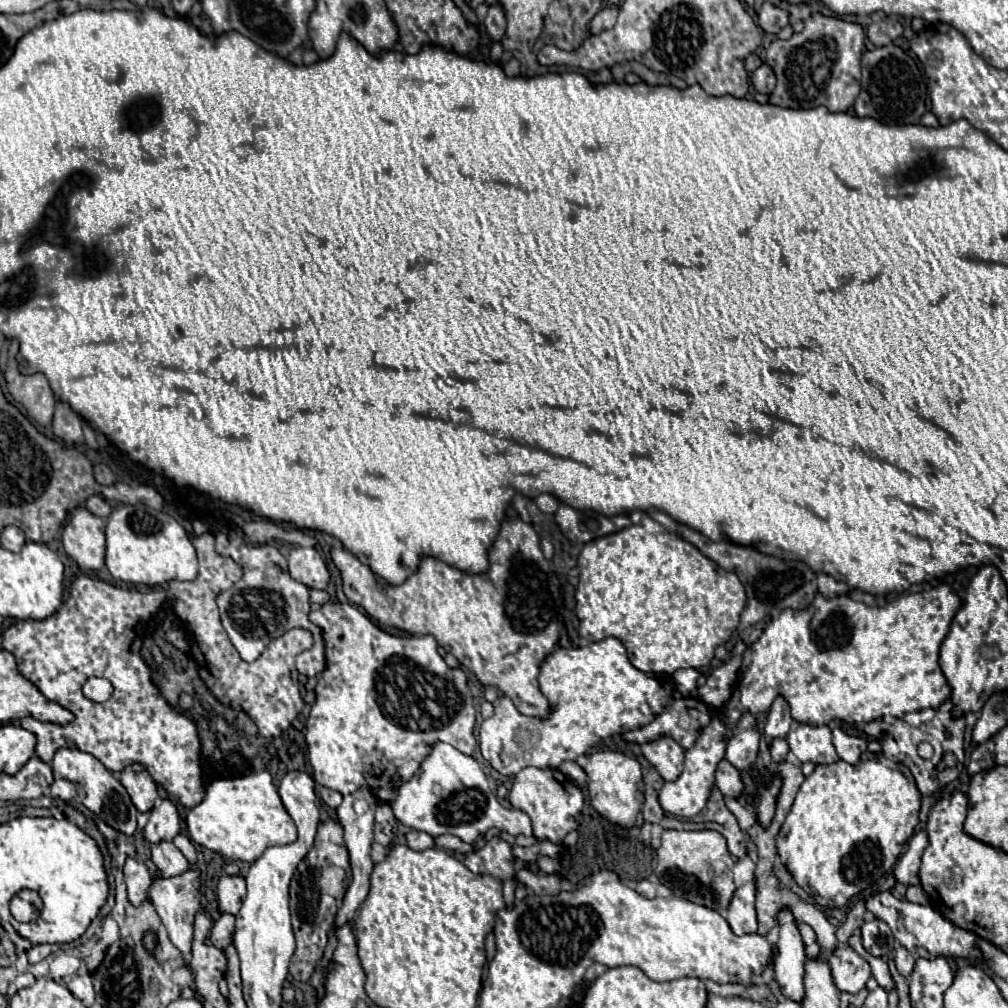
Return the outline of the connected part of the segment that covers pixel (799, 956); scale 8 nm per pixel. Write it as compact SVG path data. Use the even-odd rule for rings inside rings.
M782 907L778 911L776 923L780 929L778 943L774 945L776 981L788 999L802 1001L804 995L802 977L804 977L804 961L806 961L804 943L800 939L800 931L796 927L794 915L788 907Z

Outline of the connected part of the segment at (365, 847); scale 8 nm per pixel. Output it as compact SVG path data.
M360 787L358 791L350 793L344 797L342 805L336 809L338 811L338 821L342 823L344 827L344 841L346 841L346 847L348 847L348 853L350 853L350 867L352 867L352 883L348 887L348 893L344 897L344 903L342 907L338 909L338 915L336 915L336 929L346 925L348 921L354 919L356 911L360 909L362 901L368 897L370 893L370 875L372 875L372 869L374 869L374 861L370 857L370 845L372 845L372 829L374 829L374 811L376 811L376 797L372 793L370 787Z

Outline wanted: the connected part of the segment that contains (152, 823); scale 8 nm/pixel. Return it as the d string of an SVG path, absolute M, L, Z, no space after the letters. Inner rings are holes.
M160 799L150 811L150 819L144 829L144 837L150 843L172 841L180 831L178 809L170 799Z

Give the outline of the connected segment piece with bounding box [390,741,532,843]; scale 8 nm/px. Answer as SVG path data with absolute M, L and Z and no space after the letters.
M436 741L432 743L432 753L424 757L418 773L404 781L400 777L394 779L396 797L390 803L396 819L406 827L424 831L432 837L442 833L450 833L460 837L466 843L474 843L478 835L484 835L488 829L498 827L510 835L532 837L532 823L526 813L516 813L516 809L506 809L494 799L488 779L474 757L468 757L454 749L448 743Z

